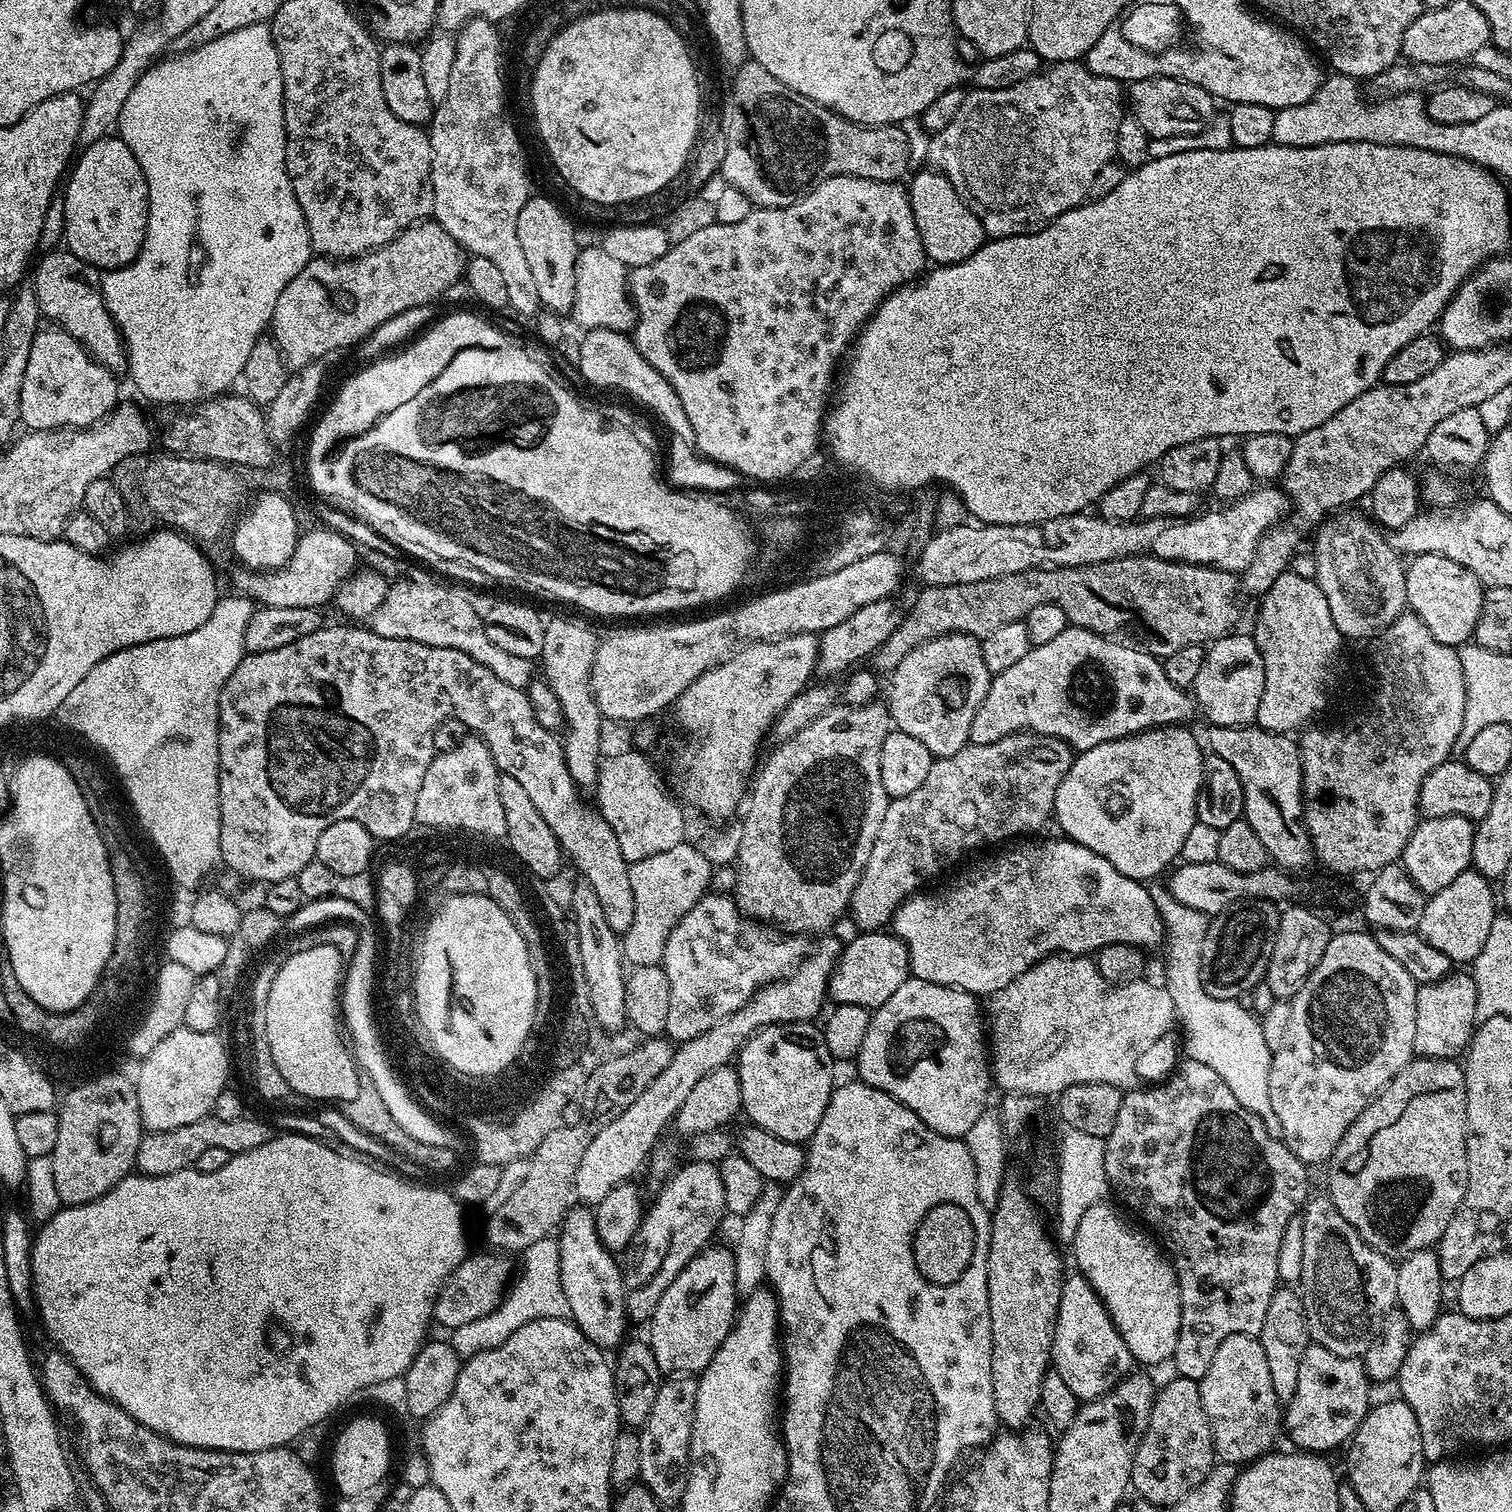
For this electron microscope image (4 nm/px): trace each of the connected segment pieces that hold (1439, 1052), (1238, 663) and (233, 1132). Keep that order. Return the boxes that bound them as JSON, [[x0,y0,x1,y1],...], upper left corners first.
[[1415,970,1477,1060],[1194,635,1266,728],[135,1114,271,1176]]

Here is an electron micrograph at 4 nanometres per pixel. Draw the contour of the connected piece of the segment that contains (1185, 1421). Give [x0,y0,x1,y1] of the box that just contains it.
[1131,1376,1214,1504]

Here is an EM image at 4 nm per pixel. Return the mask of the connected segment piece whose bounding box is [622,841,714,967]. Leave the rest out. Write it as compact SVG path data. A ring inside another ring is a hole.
M684 841L671 850L631 863L628 873L634 893L635 918L630 930L622 936L624 960L633 967L660 964L674 926L707 895L714 867L697 845Z

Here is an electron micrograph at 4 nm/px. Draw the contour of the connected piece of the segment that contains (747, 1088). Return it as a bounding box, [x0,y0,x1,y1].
[734,1023,837,1145]

